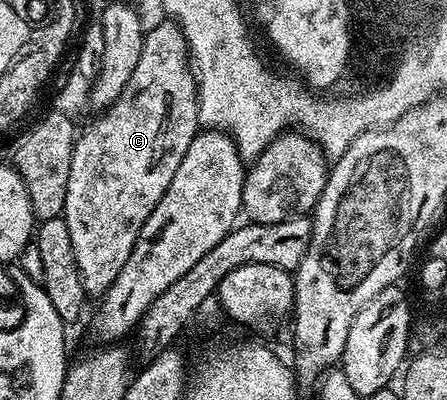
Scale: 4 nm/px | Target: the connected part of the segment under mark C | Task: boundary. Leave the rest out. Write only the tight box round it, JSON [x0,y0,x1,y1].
[63,19,201,297]

